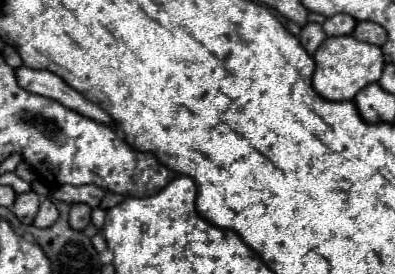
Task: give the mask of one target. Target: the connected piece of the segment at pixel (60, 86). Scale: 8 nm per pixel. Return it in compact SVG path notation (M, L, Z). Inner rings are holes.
M20 66L20 68L16 68L16 76L18 76L18 84L22 84L22 88L26 88L28 92L58 100L66 108L76 110L92 120L112 124L110 116L98 104L86 100L82 94L72 90L58 74L54 74L50 70L36 70L36 68L28 68L28 66Z

